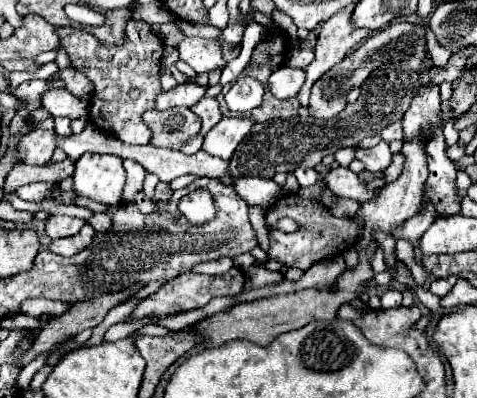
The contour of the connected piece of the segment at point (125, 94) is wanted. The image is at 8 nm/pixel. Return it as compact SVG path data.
M129 20L127 22L127 44L115 50L105 50L91 34L71 28L57 26L57 36L61 40L61 48L69 54L73 68L83 72L95 86L89 116L97 128L105 128L105 132L125 144L149 144L151 132L141 122L143 112L155 106L155 96L161 92L159 74L161 74L161 54L163 42L155 36L147 22Z

